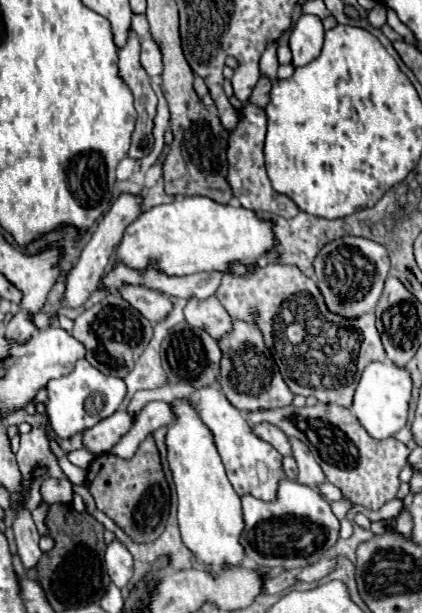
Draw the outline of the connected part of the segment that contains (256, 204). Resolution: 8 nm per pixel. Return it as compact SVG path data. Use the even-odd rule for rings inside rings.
M235 96L230 98L230 103L236 109L236 113L242 115L238 125L230 131L228 151L226 151L226 159L228 159L228 175L226 175L226 179L228 179L230 187L232 187L234 197L246 209L270 211L270 213L280 215L280 217L296 217L298 211L300 211L296 207L296 203L290 197L286 197L282 193L276 193L270 187L266 169L262 167L262 157L264 157L262 149L264 149L264 135L266 135L266 113L264 113L264 109L254 107L248 101L239 101Z

